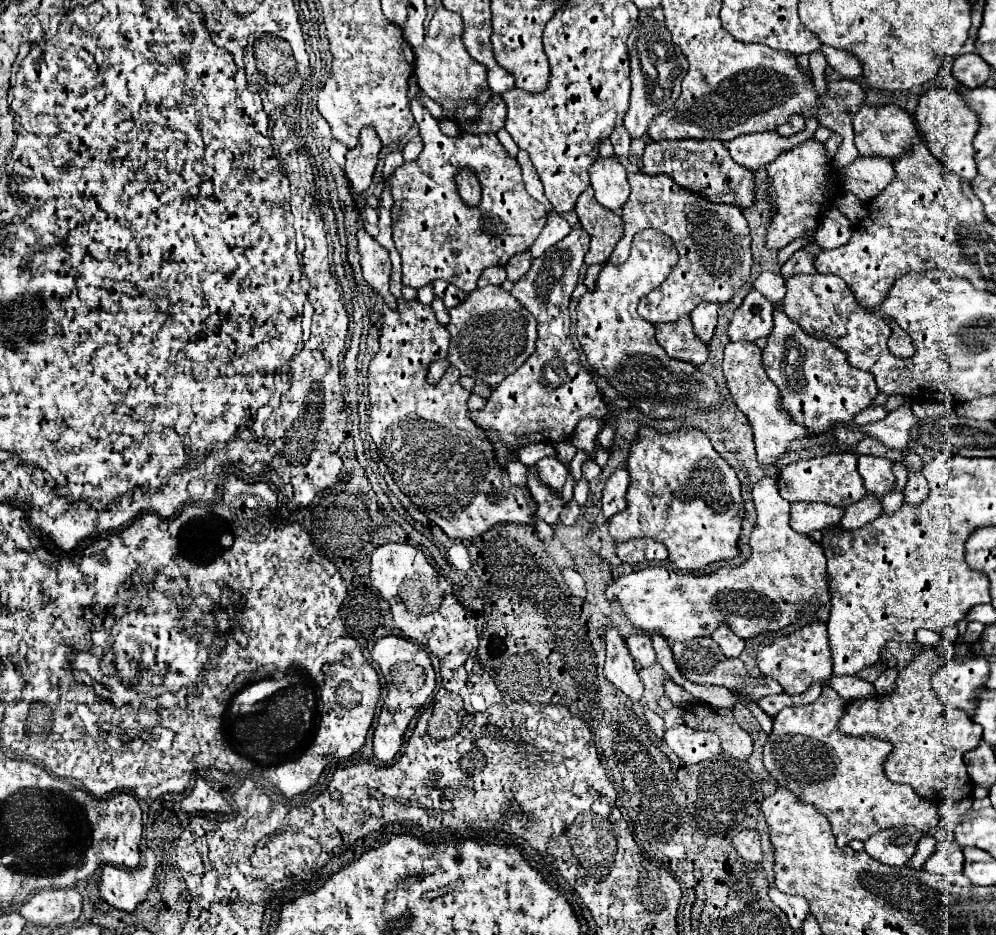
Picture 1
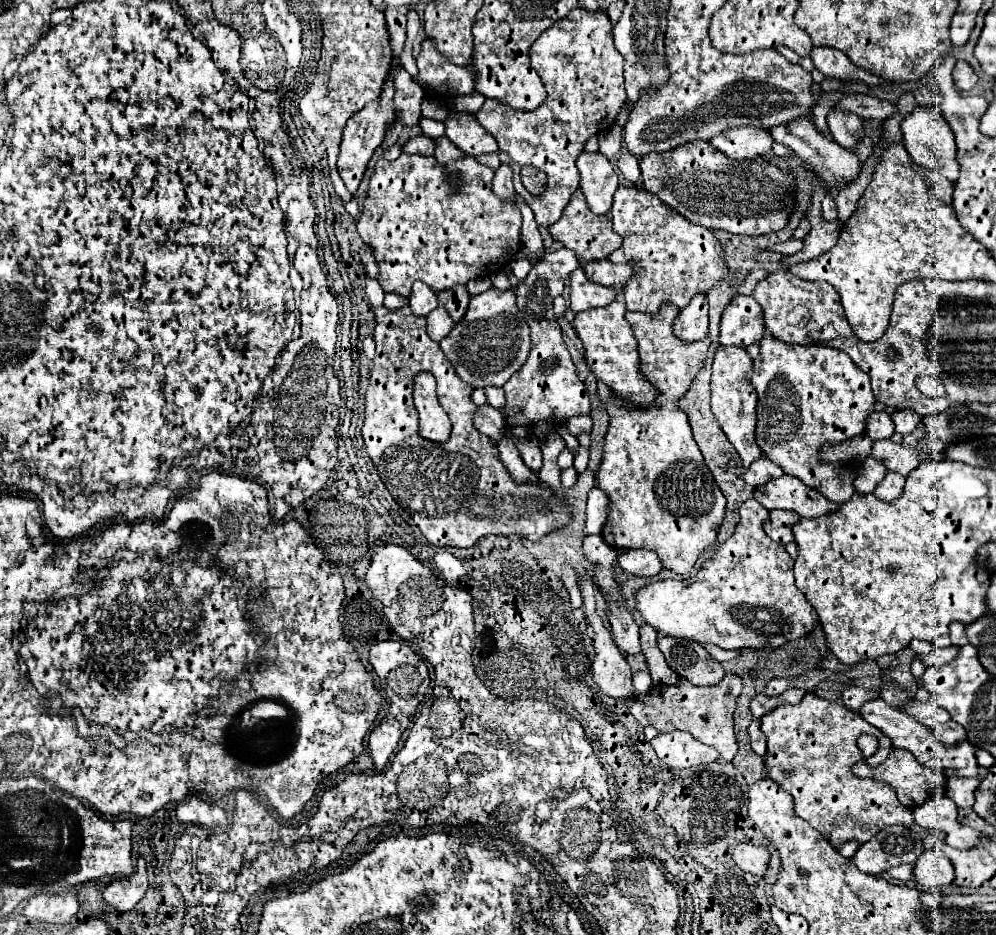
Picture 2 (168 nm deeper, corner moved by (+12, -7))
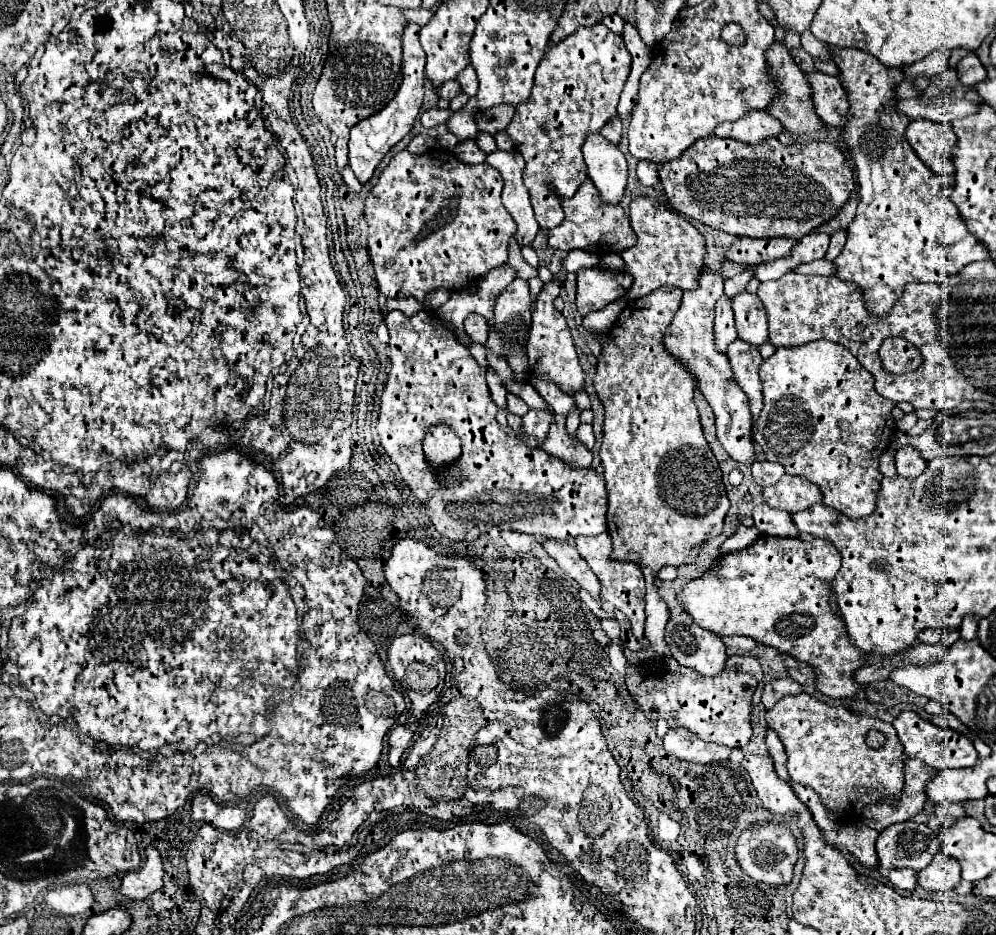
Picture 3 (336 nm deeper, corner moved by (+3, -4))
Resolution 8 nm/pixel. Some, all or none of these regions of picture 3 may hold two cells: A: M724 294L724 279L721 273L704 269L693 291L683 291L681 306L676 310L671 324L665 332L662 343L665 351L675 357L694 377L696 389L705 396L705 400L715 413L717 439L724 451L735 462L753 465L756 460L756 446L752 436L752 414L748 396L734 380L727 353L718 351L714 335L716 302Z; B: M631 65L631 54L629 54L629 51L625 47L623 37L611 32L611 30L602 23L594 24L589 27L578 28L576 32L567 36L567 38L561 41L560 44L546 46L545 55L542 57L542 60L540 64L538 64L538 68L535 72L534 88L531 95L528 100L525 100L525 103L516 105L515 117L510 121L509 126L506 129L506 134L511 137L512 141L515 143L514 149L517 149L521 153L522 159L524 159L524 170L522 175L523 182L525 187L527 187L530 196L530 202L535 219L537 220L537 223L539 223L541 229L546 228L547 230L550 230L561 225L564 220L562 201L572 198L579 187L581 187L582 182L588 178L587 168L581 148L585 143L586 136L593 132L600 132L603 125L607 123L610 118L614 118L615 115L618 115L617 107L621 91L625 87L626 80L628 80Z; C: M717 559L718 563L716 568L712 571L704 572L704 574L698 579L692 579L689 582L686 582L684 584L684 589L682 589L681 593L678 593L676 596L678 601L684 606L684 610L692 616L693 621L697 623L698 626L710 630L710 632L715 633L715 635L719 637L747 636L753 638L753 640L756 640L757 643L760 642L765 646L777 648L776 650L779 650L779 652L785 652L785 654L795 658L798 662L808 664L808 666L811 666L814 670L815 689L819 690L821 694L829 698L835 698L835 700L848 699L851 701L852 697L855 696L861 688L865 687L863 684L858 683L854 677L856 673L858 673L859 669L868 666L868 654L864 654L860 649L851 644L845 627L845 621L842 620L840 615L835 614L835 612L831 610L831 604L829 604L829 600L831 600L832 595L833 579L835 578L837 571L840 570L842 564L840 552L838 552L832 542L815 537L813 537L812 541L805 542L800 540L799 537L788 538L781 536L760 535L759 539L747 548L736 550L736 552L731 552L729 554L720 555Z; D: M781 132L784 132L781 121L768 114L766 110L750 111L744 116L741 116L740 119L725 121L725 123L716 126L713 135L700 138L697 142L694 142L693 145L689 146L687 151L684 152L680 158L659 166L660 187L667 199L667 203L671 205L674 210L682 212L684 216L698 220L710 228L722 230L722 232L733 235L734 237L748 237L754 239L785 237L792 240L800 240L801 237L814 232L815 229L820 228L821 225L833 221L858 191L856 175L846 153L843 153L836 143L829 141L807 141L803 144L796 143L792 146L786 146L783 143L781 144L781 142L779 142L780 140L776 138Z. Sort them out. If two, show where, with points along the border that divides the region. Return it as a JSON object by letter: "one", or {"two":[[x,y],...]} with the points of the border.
{"A":"one","B":"one","C":"one","D":{"two":[[713,135],[728,137],[749,144],[759,143],[771,136],[775,137]]}}

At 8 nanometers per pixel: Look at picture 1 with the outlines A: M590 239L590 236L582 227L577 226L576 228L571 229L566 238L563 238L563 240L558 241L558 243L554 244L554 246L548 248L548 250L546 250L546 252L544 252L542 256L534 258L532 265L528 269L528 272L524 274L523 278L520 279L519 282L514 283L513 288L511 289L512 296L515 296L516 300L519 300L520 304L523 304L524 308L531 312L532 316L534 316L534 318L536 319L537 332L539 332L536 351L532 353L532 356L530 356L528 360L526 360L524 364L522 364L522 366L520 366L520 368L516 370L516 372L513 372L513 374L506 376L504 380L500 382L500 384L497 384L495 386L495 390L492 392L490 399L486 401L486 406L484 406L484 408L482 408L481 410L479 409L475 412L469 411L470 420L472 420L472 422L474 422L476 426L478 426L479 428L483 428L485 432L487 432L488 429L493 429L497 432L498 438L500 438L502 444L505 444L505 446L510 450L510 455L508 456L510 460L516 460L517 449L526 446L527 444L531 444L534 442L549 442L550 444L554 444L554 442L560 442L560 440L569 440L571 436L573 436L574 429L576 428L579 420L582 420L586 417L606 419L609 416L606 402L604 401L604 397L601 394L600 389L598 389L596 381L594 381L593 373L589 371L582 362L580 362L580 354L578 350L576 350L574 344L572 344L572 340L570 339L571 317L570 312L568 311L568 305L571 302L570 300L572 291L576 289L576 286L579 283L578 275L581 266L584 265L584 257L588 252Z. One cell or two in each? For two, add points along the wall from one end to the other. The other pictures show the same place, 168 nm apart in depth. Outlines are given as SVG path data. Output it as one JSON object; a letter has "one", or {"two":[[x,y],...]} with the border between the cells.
{"A":"one"}

